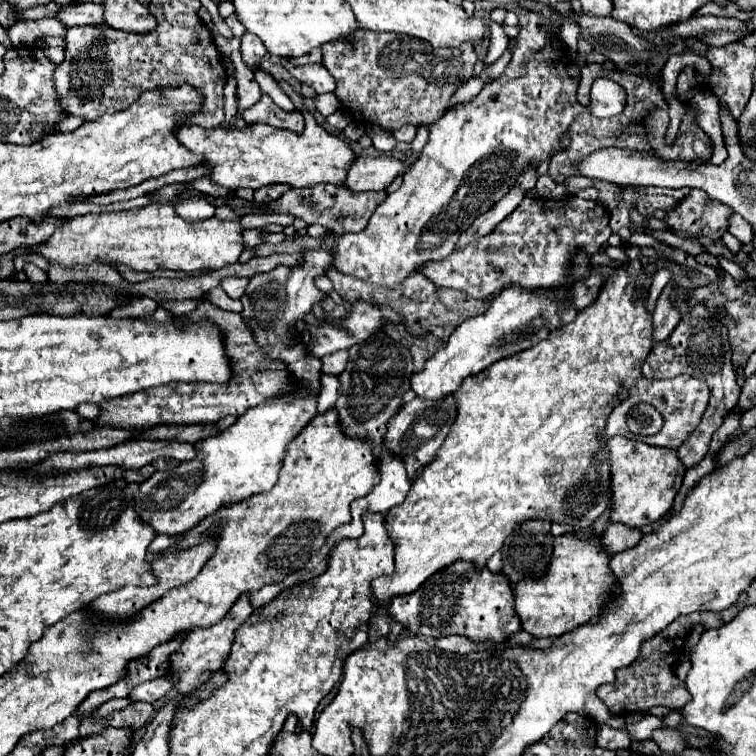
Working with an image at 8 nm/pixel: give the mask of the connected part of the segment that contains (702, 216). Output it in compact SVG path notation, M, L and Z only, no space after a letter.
M693 189L673 211L667 213L667 225L681 237L705 235L709 239L719 239L727 231L729 213L733 213L733 209L709 199L701 189Z

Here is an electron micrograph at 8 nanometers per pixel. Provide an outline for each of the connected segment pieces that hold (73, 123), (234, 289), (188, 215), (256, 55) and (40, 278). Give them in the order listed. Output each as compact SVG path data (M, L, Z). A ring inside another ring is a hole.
M68 115L55 125L57 132L67 132L77 129L84 123L84 119L79 116Z
M229 277L225 279L225 293L231 297L231 299L239 299L247 287L247 281L249 279L235 279L235 277Z
M193 199L177 205L177 213L189 223L197 223L197 221L209 219L209 213L215 213L215 207L205 199Z
M245 33L245 35L241 37L241 57L243 57L243 63L245 63L247 67L255 67L265 53L267 53L267 49L265 49L265 45L261 43L259 37L255 37L255 35L251 35L251 33Z
M27 263L23 267L23 271L29 281L34 283L43 283L48 280L48 274L31 263Z

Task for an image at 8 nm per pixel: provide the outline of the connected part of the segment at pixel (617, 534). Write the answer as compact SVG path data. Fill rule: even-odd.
M611 523L607 531L601 535L601 543L609 553L621 553L629 547L633 547L643 537L641 529L633 529L629 525Z

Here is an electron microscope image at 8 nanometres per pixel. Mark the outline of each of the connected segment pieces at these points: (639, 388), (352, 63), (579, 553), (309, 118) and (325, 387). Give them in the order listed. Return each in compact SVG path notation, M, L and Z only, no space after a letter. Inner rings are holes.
M681 375L681 377L675 377L675 379L667 379L667 381L649 381L645 377L641 377L631 389L629 389L629 399L623 401L621 405L617 405L609 417L607 417L607 425L605 425L605 431L603 431L603 437L615 437L615 435L623 435L623 437L637 437L633 433L629 433L627 425L625 425L625 417L627 417L627 411L637 405L637 403L649 403L653 405L665 425L661 427L661 433L655 433L651 437L641 437L641 441L647 441L651 445L661 445L661 447L671 447L671 449L677 449L685 439L687 435L699 425L701 421L701 415L705 411L705 405L709 401L709 387L705 385L705 381L697 379L697 377L691 377L691 375Z
M357 29L353 41L329 41L323 49L323 67L337 81L335 97L355 121L377 123L387 131L403 125L431 125L449 107L453 93L473 75L477 51L473 45L457 49L433 47L417 37Z
M565 533L555 537L551 565L541 579L523 579L513 587L515 611L521 617L521 629L533 637L561 637L585 623L597 623L605 605L619 597L621 587L609 569L609 553L597 549L593 533Z
M281 83L281 89L293 99L295 107L305 115L305 131L301 135L295 135L291 131L275 129L269 125L249 125L245 129L231 127L229 131L217 127L217 129L203 129L203 127L177 127L175 137L177 141L187 147L191 153L203 155L203 167L207 167L209 179L229 191L251 187L259 189L263 185L273 183L287 183L291 187L309 187L317 183L333 183L343 185L345 171L355 159L355 153L351 147L341 141L339 137L327 133L323 127L319 127L311 113L303 107L301 95L297 95L289 83Z
M323 375L321 377L321 393L319 393L319 413L325 413L327 409L331 409L337 401L337 397L341 395L341 383L337 375Z

